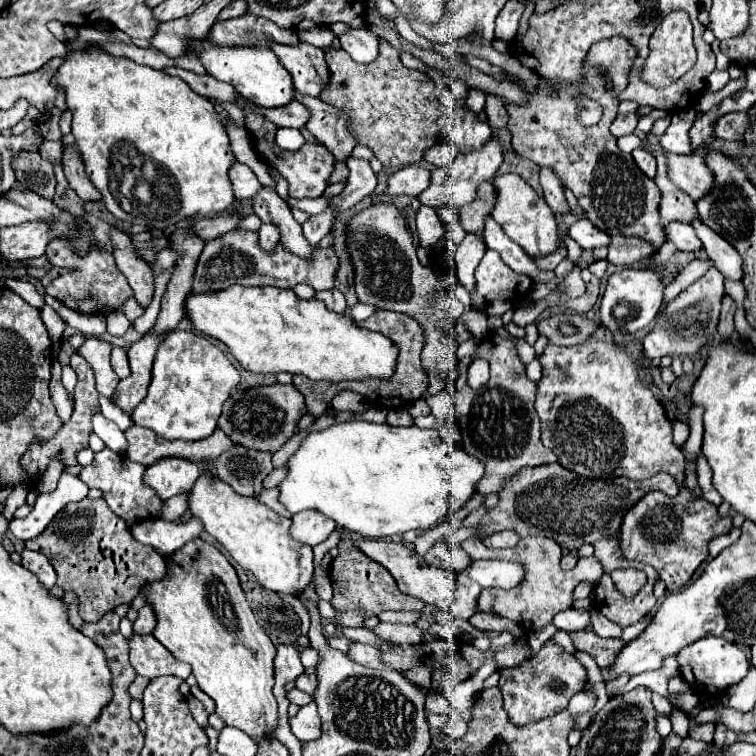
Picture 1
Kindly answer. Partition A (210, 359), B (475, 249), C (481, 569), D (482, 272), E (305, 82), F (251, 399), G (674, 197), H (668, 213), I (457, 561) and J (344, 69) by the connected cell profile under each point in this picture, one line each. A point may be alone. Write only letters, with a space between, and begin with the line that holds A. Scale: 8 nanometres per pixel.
A
B
C
D
E
F
G H
I
J

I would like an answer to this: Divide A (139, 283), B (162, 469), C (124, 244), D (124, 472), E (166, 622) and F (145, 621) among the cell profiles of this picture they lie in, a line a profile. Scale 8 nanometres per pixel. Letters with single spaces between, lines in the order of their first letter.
A C
B
D
E
F

